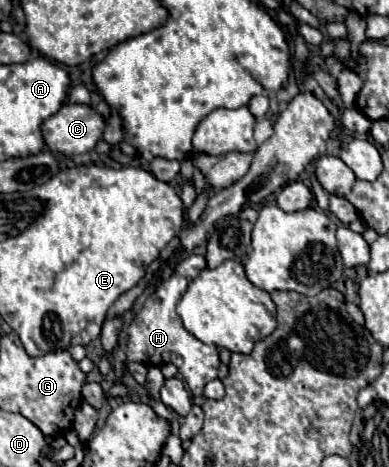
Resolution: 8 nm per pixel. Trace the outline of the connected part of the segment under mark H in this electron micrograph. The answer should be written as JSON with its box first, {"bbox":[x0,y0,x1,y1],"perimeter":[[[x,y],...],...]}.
{"bbox":[126,255,218,395],"perimeter":[[[188,255],[182,259],[174,271],[174,275],[158,285],[158,289],[146,299],[142,311],[134,317],[134,321],[128,325],[128,341],[126,341],[126,357],[128,361],[140,361],[148,365],[162,365],[162,363],[174,363],[182,377],[188,381],[188,387],[192,395],[202,395],[204,385],[218,377],[218,347],[206,345],[198,341],[194,335],[190,335],[176,313],[176,303],[184,295],[186,287],[192,279],[198,277],[198,273],[206,269],[206,259],[202,255]]]}

